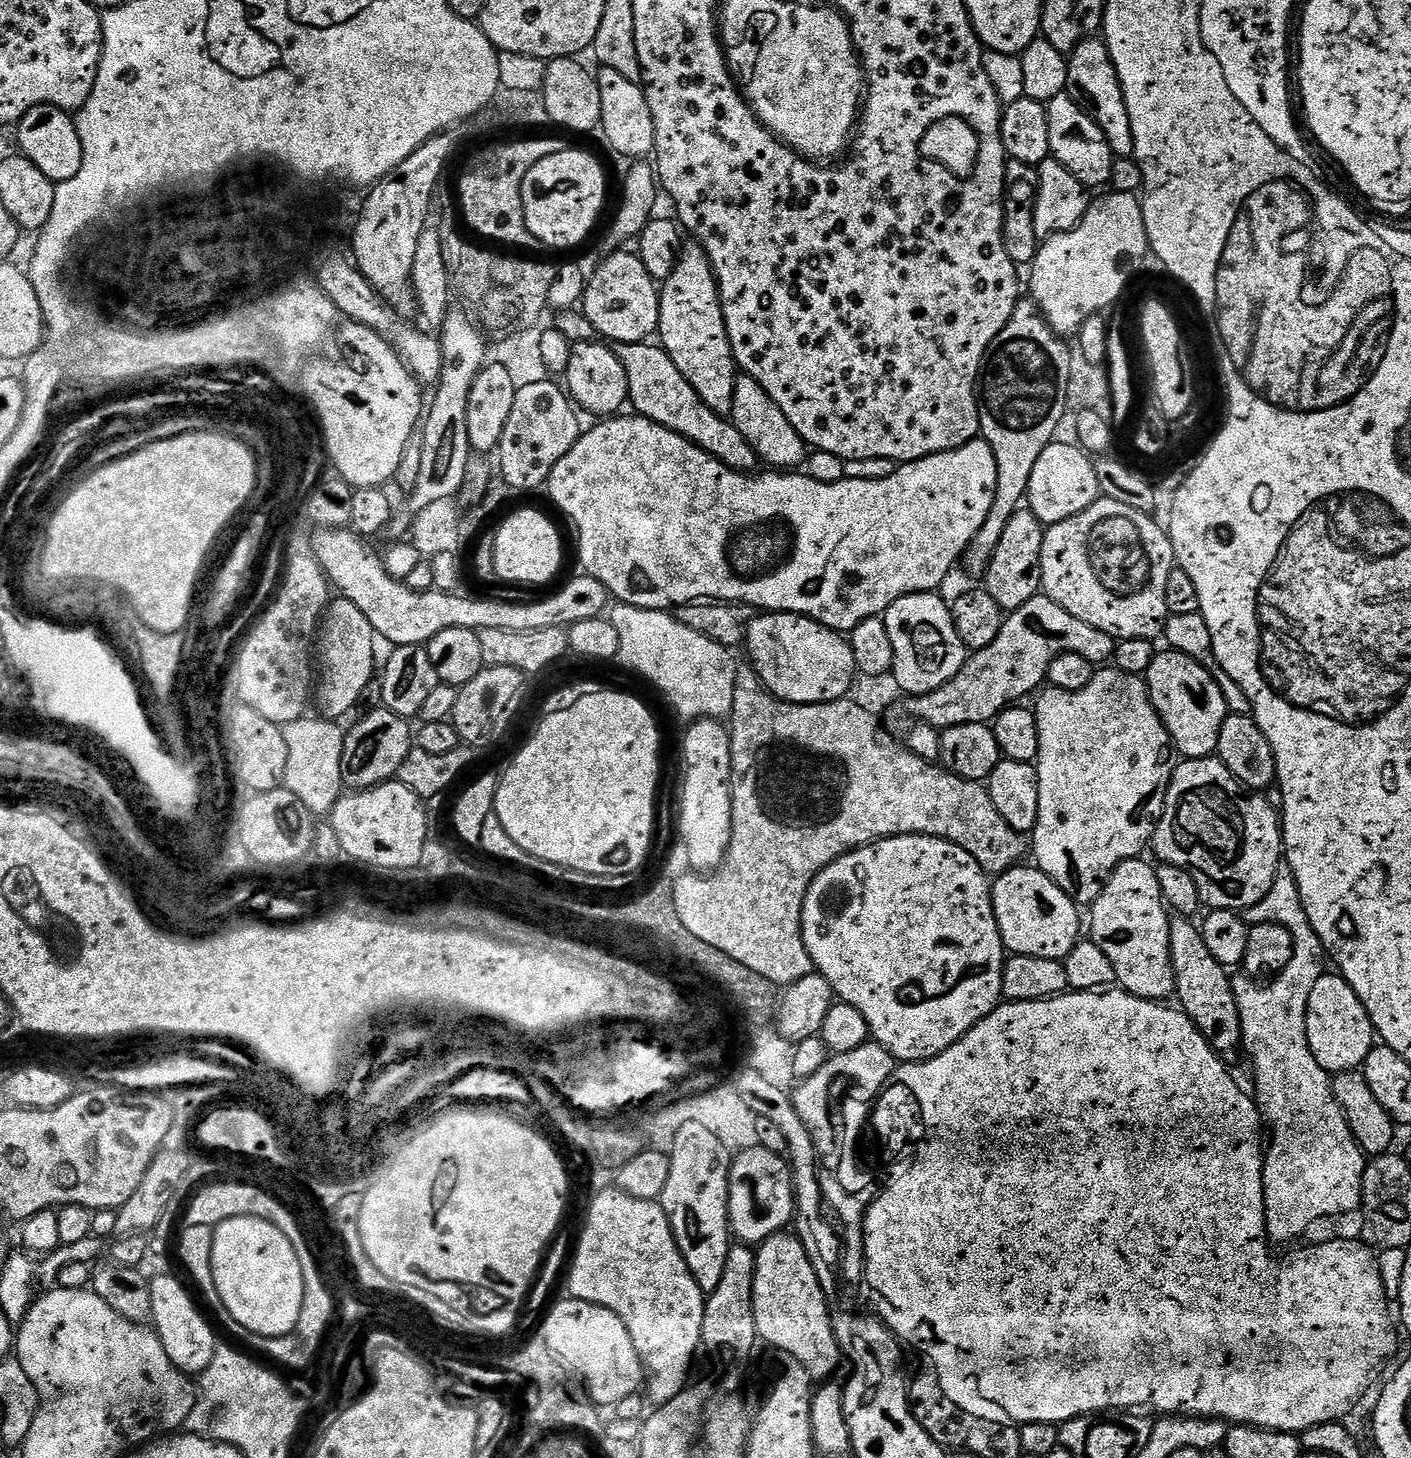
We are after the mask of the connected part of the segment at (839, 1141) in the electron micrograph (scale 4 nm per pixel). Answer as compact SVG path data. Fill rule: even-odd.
M869 1042L858 1050L850 1050L841 1056L833 1055L796 1092L793 1091L794 1108L813 1138L819 1158L818 1180L834 1184L846 1184L852 1190L864 1186L866 1172L860 1167L868 1156L857 1147L872 1109L879 1101L885 1084L892 1077L894 1061L892 1055L875 1042Z

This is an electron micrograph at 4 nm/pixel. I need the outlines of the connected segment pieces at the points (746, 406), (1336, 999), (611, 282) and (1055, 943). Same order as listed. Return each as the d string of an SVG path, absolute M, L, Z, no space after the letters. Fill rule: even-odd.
M741 375L736 382L734 398L732 399L732 411L730 419L736 429L746 438L749 446L756 451L757 457L764 460L776 470L796 470L805 463L806 445L804 440L794 430L794 426L782 414L782 410L768 397L766 390L758 386L758 382L750 376ZM805 451L805 452L804 452Z
M1322 974L1314 982L1306 1010L1306 1038L1314 1058L1329 1074L1355 1072L1374 1046L1374 1029L1368 1011L1339 974Z
M616 250L601 262L596 268L596 273L587 277L584 286L584 298L582 309L584 316L592 323L592 328L605 341L613 345L621 344L643 344L649 339L648 336L657 331L660 326L660 292L657 281L652 279L652 275L644 269L644 264L640 261L639 255L628 253L628 250Z
M1017 866L1001 872L995 877L991 885L992 909L996 915L996 925L1000 931L1000 937L1005 949L1012 956L1029 956L1030 958L1046 958L1063 962L1074 950L1074 946L1082 939L1080 933L1080 912L1075 900L1071 900L1058 885L1054 883L1044 872L1035 866Z

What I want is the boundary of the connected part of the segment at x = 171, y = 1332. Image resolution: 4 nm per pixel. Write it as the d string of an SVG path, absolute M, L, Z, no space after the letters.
M152 1276L152 1318L154 1331L160 1337L162 1346L180 1372L189 1377L199 1377L216 1357L216 1336L210 1325L204 1321L202 1313L196 1309L192 1296L172 1276Z

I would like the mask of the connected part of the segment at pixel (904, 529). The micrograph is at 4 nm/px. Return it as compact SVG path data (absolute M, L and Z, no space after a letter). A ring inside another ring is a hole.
M620 414L615 418L604 418L599 422L593 423L596 425L594 425L585 436L583 433L583 435L577 439L576 445L570 450L570 454L566 454L566 458L562 458L562 462L558 462L558 466L554 466L554 470L550 474L546 485L546 492L552 495L553 502L572 519L573 526L580 531L580 564L584 567L581 569L583 569L587 575L594 577L598 582L602 582L602 586L607 590L609 597L611 597L613 601L621 604L629 604L635 608L644 608L648 612L659 612L661 610L676 610L672 608L678 607L677 609L679 609L681 606L692 606L697 602L723 602L727 605L743 605L752 610L763 610L764 612L795 612L801 616L809 616L811 620L817 620L818 623L824 625L825 628L830 628L834 632L848 634L866 618L870 618L871 616L883 617L888 607L894 602L898 602L898 598L909 596L915 592L936 592L937 589L939 589L942 578L953 568L957 561L963 557L965 550L967 550L968 545L972 542L972 537L976 535L977 530L979 530L981 526L979 519L968 520L968 472L964 469L968 464L968 460L966 457L960 456L964 454L957 454L955 451L939 452L938 454L927 456L921 460L909 460L901 463L899 467L897 467L896 472L878 481L858 481L843 478L834 481L832 484L823 484L820 481L812 479L812 477L807 474L796 476L800 474L781 474L776 470L768 470L765 476L756 476L757 474L737 472L736 469L729 468L728 465L717 460L716 457L710 455L709 452L699 448L696 444L690 443L685 436L680 436L676 432L670 431L669 428L663 428L662 425L656 424L652 420L647 420L645 416L637 416L635 414L629 414L629 416L624 415L625 414ZM955 468L960 469L957 470L956 477L952 480L951 472L954 471Z

